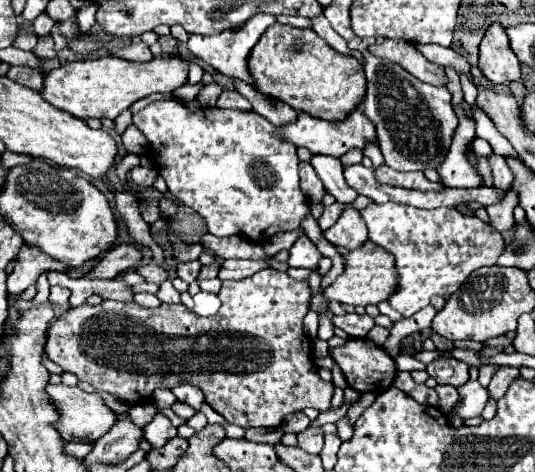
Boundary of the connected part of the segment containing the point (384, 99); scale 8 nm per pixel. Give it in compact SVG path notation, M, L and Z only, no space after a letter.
M353 38L347 42L349 48L355 48L365 56L367 92L359 108L365 116L369 116L369 120L373 120L377 128L379 148L385 164L393 170L437 170L447 156L457 128L457 116L451 108L451 92L447 88L421 84L421 80L409 76L405 68L373 56L367 52L367 46L371 44L373 38Z

